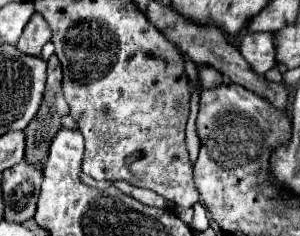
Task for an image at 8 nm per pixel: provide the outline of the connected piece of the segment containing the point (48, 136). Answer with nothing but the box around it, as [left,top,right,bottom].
[24,56,68,170]

